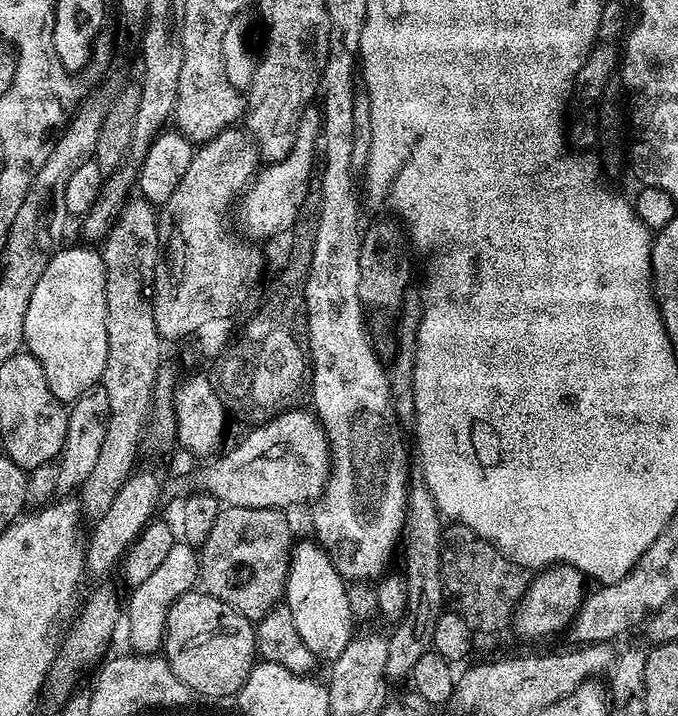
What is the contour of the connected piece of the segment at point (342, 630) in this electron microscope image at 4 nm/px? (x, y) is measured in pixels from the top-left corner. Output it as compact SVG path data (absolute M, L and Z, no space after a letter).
M311 539L308 540L302 541L301 544L299 541L293 547L283 599L294 618L294 626L298 626L298 634L302 634L302 642L310 646L317 661L331 662L342 654L342 650L346 649L354 635L348 584L344 577L338 574L334 562L323 548Z

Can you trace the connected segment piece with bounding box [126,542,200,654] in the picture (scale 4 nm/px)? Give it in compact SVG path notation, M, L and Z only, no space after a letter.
M178 542L166 554L166 558L158 565L158 570L146 578L137 588L131 589L128 604L126 600L126 624L128 620L128 640L132 643L131 651L136 654L156 654L161 651L166 630L166 618L170 614L170 606L182 594L193 591L200 578L200 558L197 549L187 542Z

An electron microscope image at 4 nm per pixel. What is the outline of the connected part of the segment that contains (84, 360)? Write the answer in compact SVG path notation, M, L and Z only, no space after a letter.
M61 247L60 251L53 254L50 262L46 266L46 271L42 273L42 278L38 278L38 286L34 286L34 294L30 294L30 306L26 306L26 322L24 323L24 343L26 351L42 366L42 374L46 374L46 386L50 386L50 394L62 402L76 400L86 390L97 387L103 381L106 370L106 270L104 269L104 257L99 251L92 248L68 248Z

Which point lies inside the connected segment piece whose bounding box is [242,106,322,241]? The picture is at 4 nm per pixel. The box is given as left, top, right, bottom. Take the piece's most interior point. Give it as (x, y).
(271, 205)

